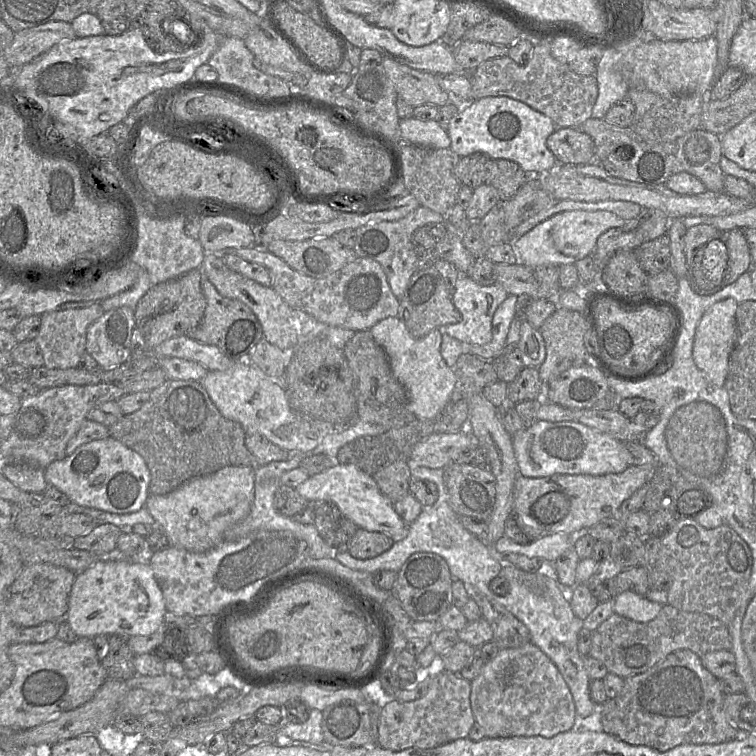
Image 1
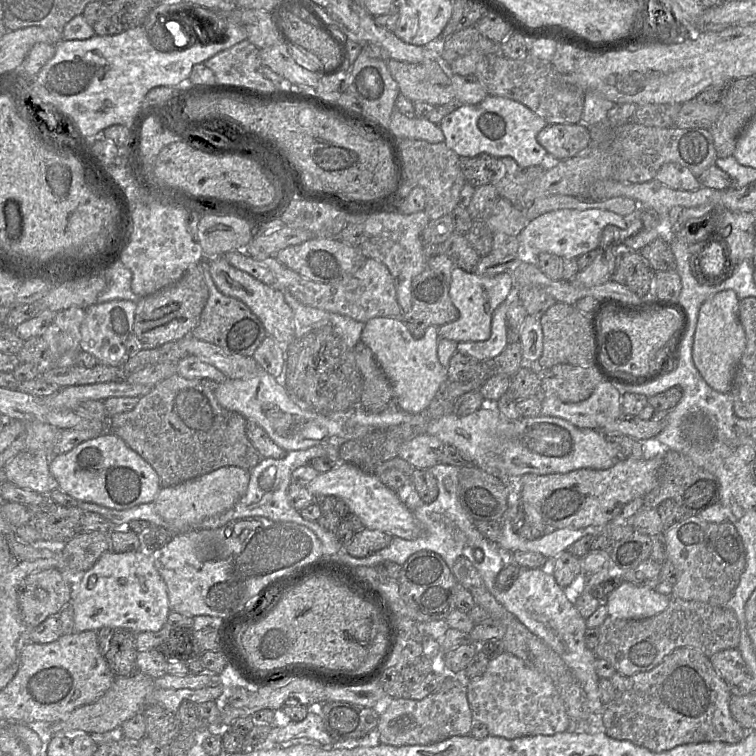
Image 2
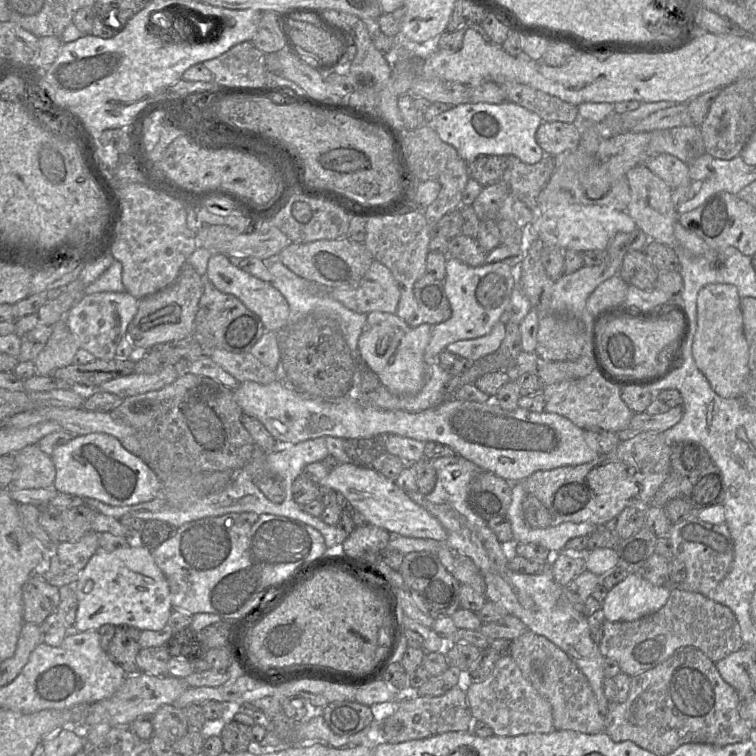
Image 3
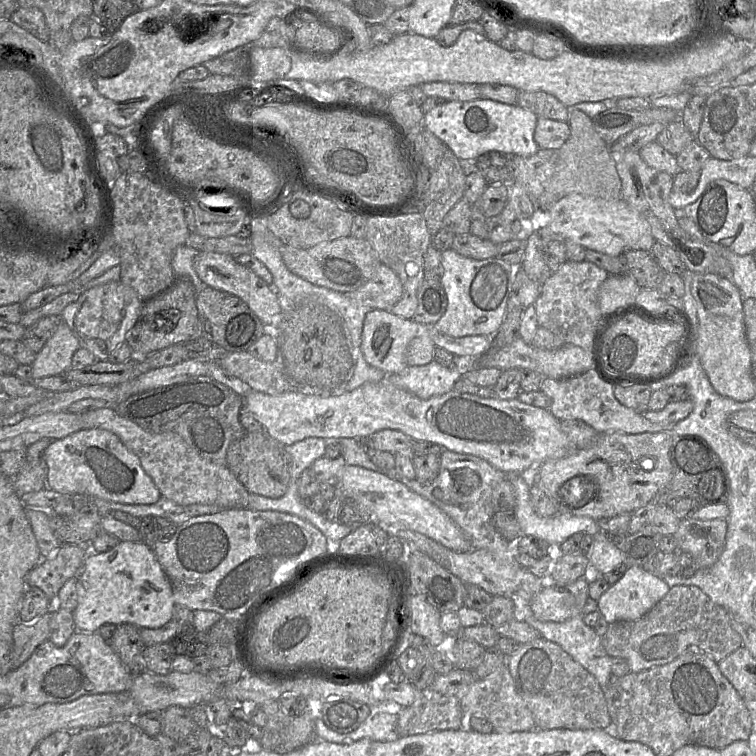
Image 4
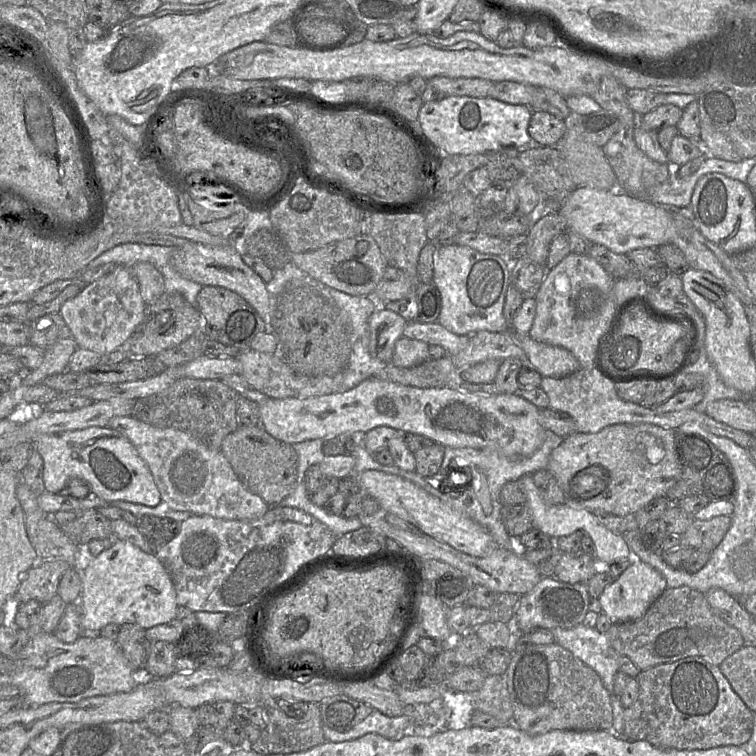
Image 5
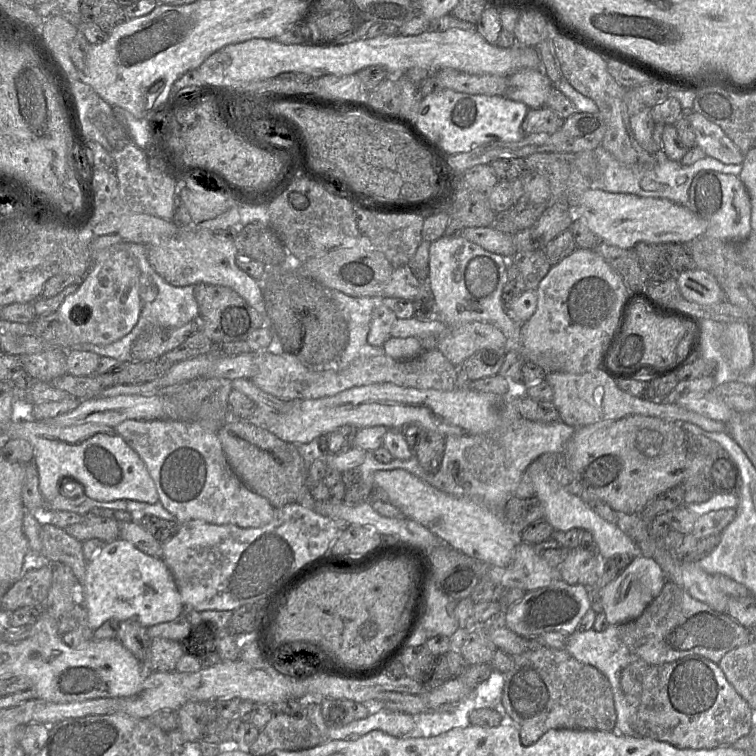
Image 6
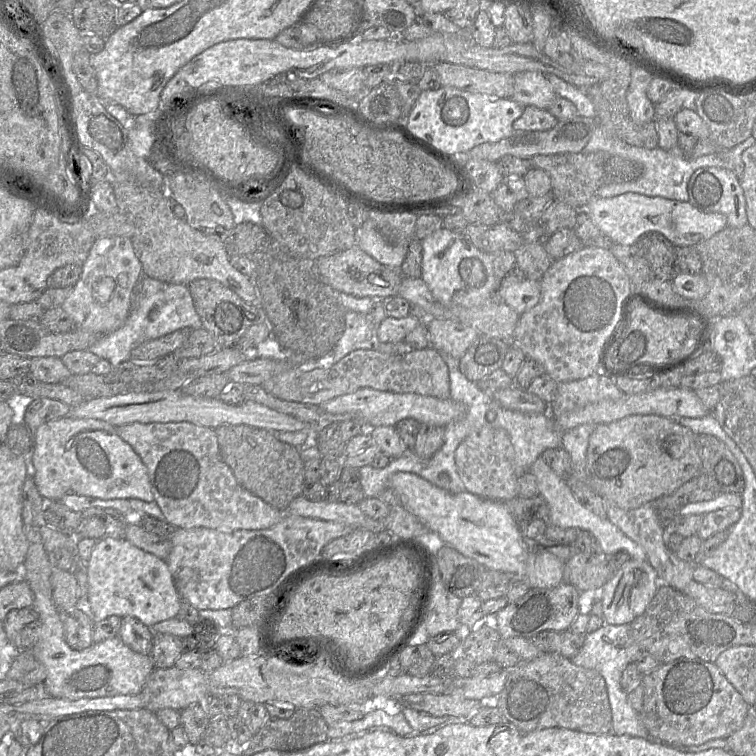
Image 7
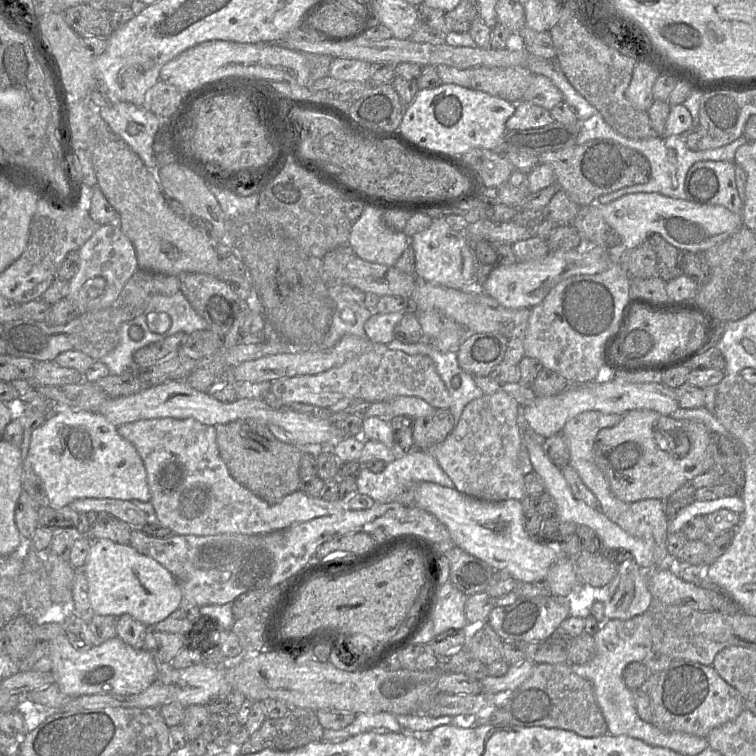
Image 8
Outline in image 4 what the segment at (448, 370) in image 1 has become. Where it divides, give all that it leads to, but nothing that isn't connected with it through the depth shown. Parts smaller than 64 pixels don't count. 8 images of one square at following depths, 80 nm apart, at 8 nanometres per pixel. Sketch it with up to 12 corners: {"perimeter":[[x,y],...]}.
{"perimeter":[[389,310],[365,318],[361,350],[386,376],[408,367],[408,344],[430,331]]}

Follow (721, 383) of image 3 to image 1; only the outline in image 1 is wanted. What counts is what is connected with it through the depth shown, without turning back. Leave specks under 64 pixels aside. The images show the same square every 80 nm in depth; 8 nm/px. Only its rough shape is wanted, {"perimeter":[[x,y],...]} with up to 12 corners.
{"perimeter":[[733,298],[716,302],[696,329],[694,362],[724,387],[736,342]]}

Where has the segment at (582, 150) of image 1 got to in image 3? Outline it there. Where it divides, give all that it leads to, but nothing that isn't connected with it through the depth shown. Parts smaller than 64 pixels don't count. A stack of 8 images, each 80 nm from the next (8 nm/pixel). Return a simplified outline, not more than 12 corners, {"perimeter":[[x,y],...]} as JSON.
{"perimeter":[[543,121],[535,137],[547,155],[577,148],[574,123]]}

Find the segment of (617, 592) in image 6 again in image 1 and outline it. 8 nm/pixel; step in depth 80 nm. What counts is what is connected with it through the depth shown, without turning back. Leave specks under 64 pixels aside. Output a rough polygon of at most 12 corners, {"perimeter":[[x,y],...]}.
{"perimeter":[[631,591],[613,600],[614,614],[642,623],[663,607]]}

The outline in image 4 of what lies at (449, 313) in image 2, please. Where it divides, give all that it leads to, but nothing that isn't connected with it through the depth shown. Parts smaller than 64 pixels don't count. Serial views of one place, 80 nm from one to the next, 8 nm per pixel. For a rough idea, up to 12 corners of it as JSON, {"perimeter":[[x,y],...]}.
{"perimeter":[[440,281],[417,291],[416,323],[433,326],[447,309]]}

